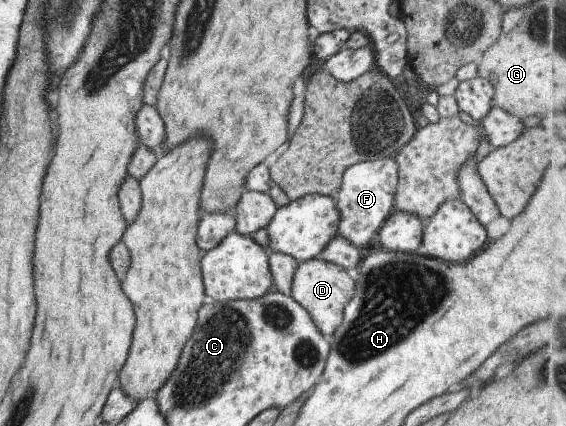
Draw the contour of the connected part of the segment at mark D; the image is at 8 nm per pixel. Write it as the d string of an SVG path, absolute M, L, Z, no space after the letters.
M319 258L309 259L297 266L290 283L290 296L305 308L313 325L322 335L331 335L343 321L343 307L354 293L352 281L344 269Z

